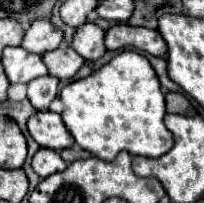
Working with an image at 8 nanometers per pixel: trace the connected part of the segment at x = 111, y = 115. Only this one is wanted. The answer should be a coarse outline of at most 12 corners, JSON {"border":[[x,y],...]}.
{"border":[[122,51],[60,91],[82,149],[160,157],[174,137],[150,61]]}

